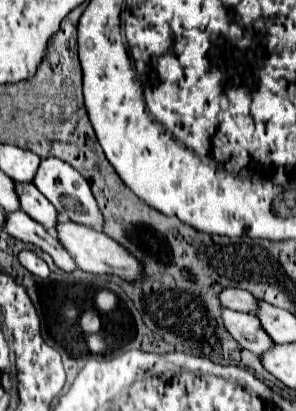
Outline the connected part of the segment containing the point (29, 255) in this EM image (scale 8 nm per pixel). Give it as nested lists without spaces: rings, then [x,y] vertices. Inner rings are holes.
[[[24,250],[24,252],[20,252],[20,254],[18,254],[18,260],[20,260],[20,264],[22,264],[28,272],[32,272],[34,276],[38,276],[38,278],[42,278],[42,280],[46,280],[46,278],[48,278],[50,270],[48,270],[46,262],[44,262],[42,258],[38,258],[34,252]]]

